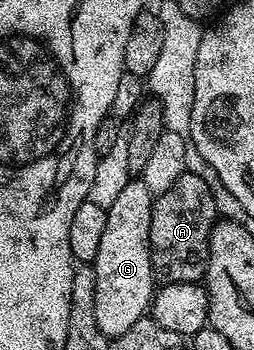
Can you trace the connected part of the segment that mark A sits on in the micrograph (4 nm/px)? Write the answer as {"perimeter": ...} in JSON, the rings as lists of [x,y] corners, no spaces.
{"perimeter":[[[185,171],[170,186],[170,191],[158,194],[152,202],[148,236],[148,246],[152,252],[153,278],[166,285],[203,282],[204,273],[208,269],[208,240],[212,234],[212,226],[217,220],[214,195],[210,187],[206,187],[199,172]]]}

